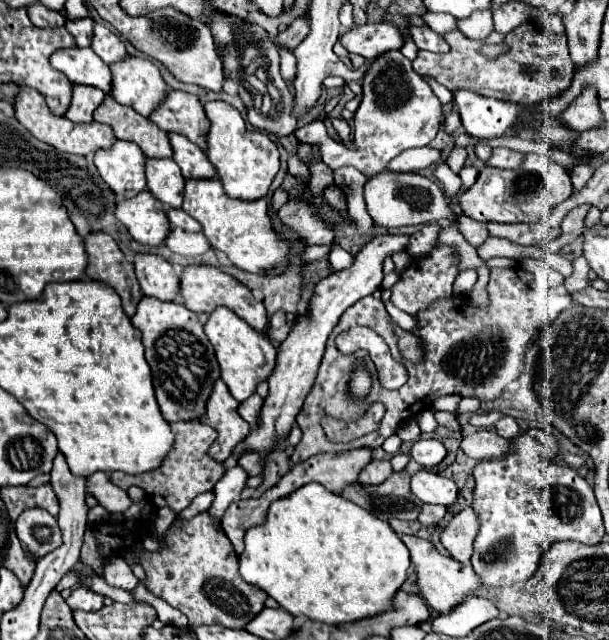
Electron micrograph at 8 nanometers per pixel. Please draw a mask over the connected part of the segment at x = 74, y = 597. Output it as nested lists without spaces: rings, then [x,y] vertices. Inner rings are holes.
[[[79,586],[79,588],[75,588],[75,590],[71,592],[71,596],[67,598],[67,604],[69,604],[73,610],[93,612],[93,610],[103,608],[103,600],[105,600],[105,596],[93,594],[93,590],[85,590],[83,586]]]

